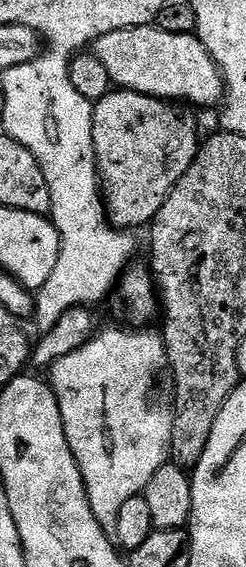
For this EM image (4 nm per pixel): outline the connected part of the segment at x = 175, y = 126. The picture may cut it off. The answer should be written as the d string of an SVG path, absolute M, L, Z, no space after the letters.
M112 88L93 106L93 148L107 220L117 230L150 227L171 189L189 172L201 145L192 111L161 98Z

